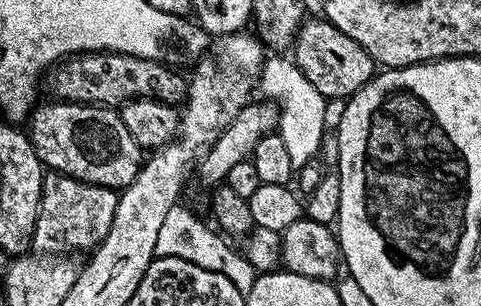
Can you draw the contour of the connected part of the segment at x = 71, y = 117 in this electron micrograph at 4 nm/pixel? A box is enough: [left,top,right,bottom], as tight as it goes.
[27,100,143,191]

